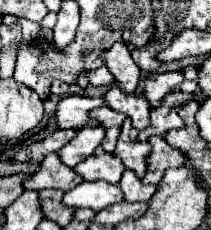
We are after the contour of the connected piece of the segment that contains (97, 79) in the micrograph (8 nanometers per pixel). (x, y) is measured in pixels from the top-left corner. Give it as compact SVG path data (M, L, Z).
M100 67L100 69L96 69L96 71L90 71L88 73L88 79L90 79L90 83L92 85L110 85L112 81L114 81L114 77L112 77L112 73L108 71L108 67Z

